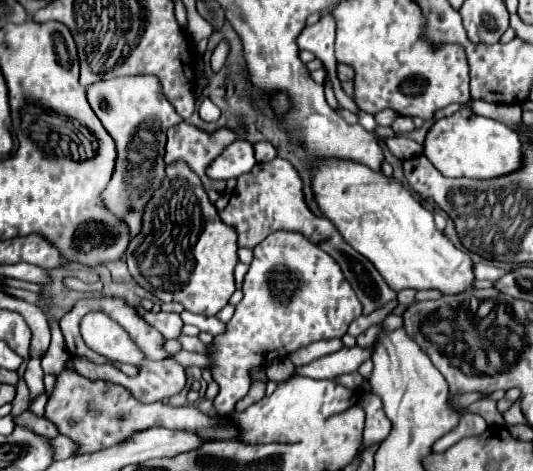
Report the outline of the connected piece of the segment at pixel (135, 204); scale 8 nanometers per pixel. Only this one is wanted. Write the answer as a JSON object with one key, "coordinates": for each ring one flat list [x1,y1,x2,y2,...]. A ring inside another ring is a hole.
{"coordinates":[[136,75,94,83,92,87,88,87,88,103,96,117,102,121,108,135,114,139,118,151,112,179,100,193,104,207,122,221,128,209,144,213,146,203,152,199,154,191,166,177,166,131,172,125,178,125,180,117,176,115,176,111,172,111,172,105,164,101,164,95,160,95,160,83,156,83,152,75]]}

